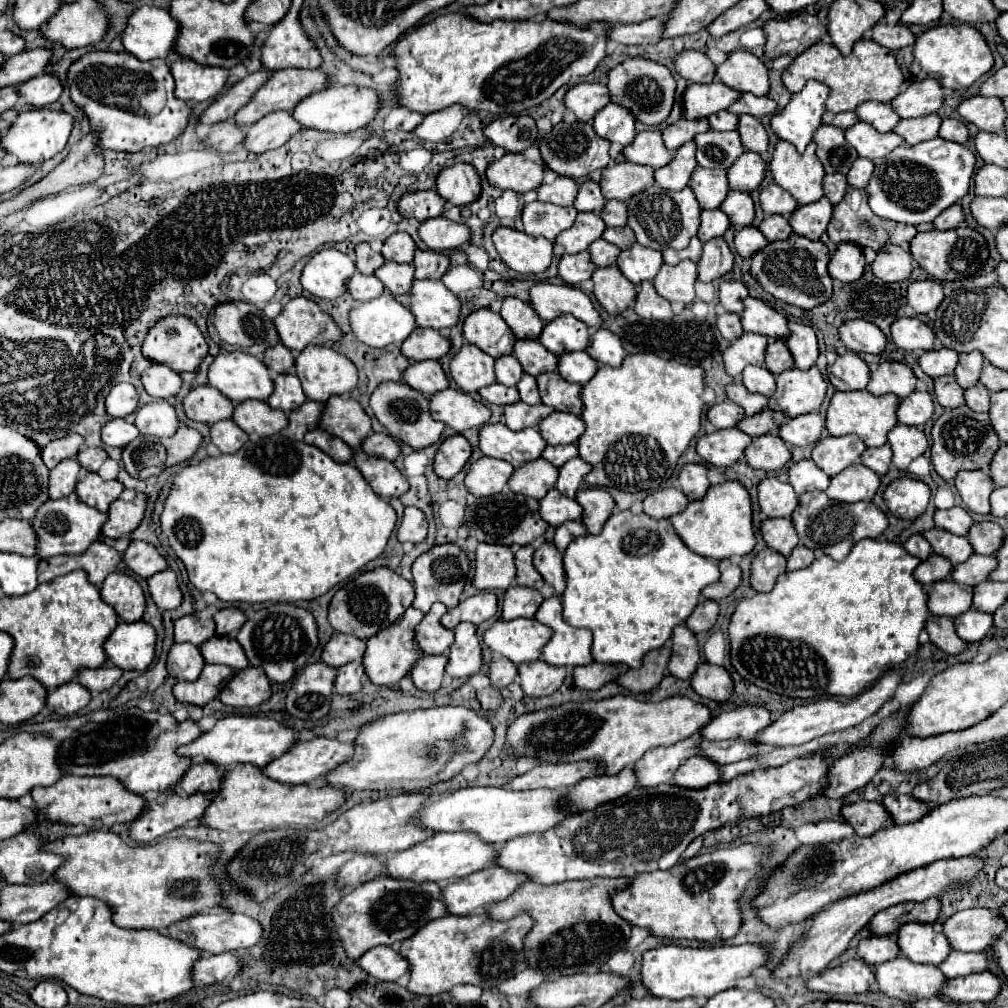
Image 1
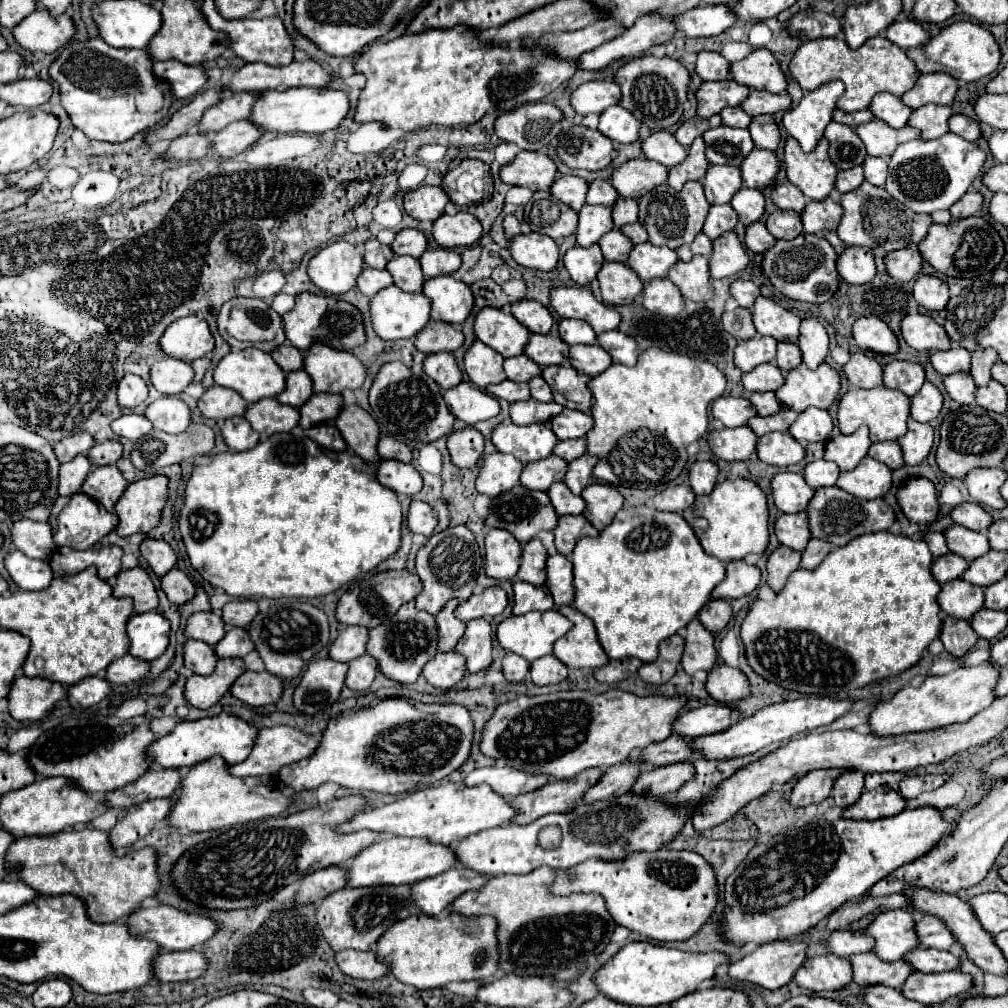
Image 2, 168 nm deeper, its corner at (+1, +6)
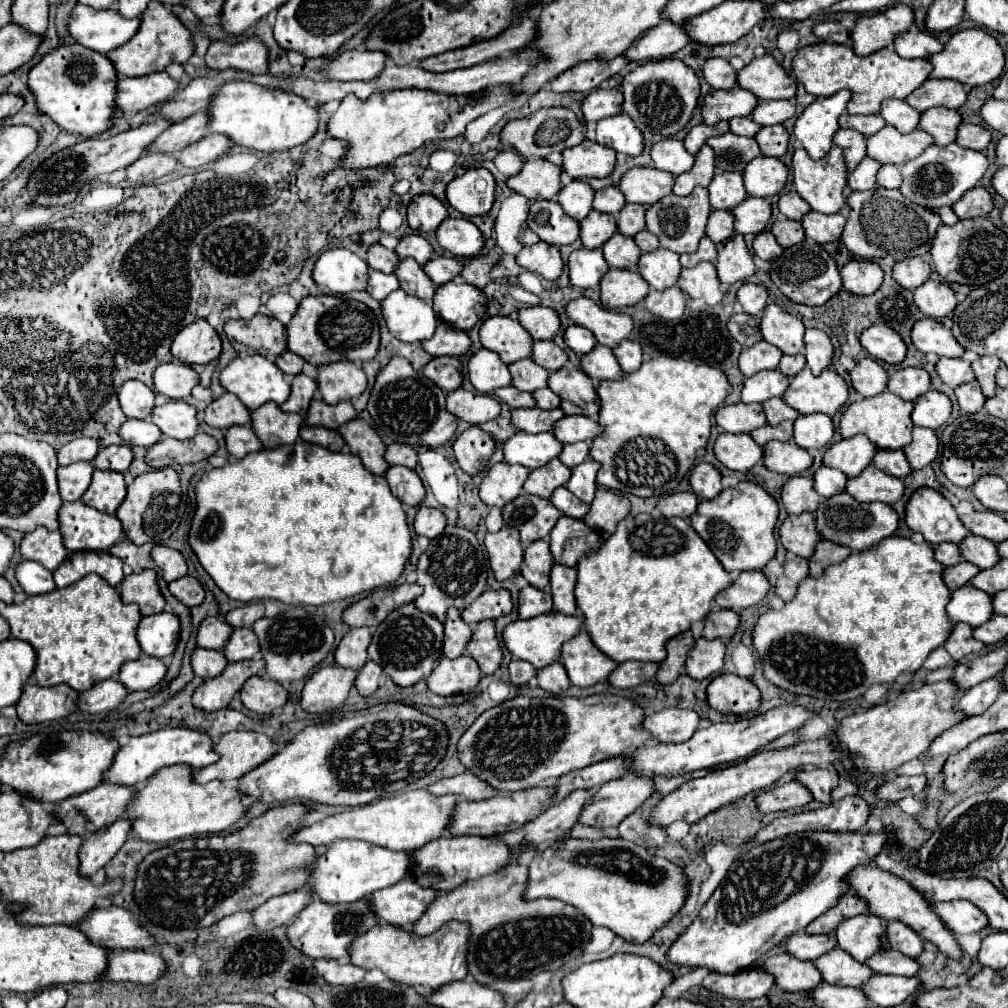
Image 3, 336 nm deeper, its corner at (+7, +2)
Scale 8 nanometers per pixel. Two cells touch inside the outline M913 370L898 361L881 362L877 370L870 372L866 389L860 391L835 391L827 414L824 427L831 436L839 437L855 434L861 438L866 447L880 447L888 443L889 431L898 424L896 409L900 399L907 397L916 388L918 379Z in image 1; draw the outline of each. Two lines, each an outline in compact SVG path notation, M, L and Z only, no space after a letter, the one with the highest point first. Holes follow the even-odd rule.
M881 362L877 370L870 372L866 390L874 396L892 393L900 399L905 398L916 389L915 383L918 379L913 373L913 370L903 362Z
M866 389L860 391L835 391L829 402L824 427L831 436L839 437L855 434L861 438L866 447L880 447L888 443L889 431L898 424L896 409L900 398L895 394L874 396Z

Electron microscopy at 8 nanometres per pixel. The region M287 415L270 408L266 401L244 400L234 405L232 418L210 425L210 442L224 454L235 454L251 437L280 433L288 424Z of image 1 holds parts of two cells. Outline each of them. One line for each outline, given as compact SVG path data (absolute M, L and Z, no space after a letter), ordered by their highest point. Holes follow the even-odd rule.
M244 400L234 405L233 420L248 436L264 438L280 433L288 424L285 412L270 408L266 401Z
M220 420L210 425L210 442L224 454L235 454L251 439L233 420Z

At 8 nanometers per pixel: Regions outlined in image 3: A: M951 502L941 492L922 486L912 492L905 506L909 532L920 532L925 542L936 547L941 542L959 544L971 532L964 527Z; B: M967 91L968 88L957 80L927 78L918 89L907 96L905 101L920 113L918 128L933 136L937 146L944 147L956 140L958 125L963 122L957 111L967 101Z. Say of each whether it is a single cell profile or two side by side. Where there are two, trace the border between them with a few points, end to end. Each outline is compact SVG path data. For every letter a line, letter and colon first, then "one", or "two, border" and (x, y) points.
A: one
B: two, border (957, 110), (950, 107), (934, 106), (928, 107), (920, 113)

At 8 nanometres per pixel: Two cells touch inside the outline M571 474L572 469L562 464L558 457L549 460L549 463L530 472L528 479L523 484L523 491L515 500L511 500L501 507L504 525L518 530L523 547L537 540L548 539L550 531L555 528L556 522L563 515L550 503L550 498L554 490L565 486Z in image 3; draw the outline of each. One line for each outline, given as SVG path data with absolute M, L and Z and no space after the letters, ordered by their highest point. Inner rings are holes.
M558 457L549 460L540 468L531 471L523 484L523 491L542 498L550 499L554 490L565 486L570 479L572 469L562 464Z
M521 491L515 500L501 509L504 525L518 530L523 547L537 540L548 539L550 531L563 515L550 503L550 499L525 491Z

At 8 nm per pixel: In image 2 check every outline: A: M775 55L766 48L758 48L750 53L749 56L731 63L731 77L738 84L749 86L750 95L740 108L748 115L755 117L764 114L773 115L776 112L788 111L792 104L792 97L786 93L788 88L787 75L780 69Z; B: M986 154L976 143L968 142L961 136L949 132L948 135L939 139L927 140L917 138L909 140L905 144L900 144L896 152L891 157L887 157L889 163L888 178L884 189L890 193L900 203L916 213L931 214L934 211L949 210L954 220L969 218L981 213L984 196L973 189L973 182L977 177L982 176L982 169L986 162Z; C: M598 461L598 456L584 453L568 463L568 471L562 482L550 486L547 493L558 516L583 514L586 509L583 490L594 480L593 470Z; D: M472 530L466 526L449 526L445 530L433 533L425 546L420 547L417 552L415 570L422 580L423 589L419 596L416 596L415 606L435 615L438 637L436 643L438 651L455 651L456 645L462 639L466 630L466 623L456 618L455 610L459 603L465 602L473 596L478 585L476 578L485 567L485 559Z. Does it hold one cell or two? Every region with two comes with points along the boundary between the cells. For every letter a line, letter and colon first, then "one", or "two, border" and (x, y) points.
A: two, border (751, 89), (767, 90), (772, 93), (785, 92)
B: two, border (972, 188), (966, 191), (949, 209)
C: two, border (563, 480), (574, 493), (581, 495)
D: two, border (459, 602), (455, 598), (451, 598), (435, 615)

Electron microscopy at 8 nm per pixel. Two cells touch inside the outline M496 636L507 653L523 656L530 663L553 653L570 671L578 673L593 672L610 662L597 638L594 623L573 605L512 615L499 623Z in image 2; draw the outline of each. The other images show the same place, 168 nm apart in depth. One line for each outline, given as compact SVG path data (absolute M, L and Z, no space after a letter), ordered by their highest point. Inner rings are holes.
M573 605L559 606L574 627L553 646L553 654L572 672L593 672L610 662L604 648L597 638L596 627L592 620L581 614Z
M558 608L546 611L531 611L524 615L512 615L499 623L496 630L497 640L507 653L518 654L525 660L532 663L542 656L553 653L553 646L559 638L562 638L574 627L564 613L560 613Z

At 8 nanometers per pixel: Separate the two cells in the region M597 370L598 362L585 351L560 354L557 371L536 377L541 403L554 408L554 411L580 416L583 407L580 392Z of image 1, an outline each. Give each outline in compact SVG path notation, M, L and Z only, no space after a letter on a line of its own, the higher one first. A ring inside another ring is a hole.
M585 351L565 352L558 356L557 371L568 382L580 384L590 382L598 370L598 362L591 359Z
M558 371L537 376L536 383L541 403L554 408L554 411L581 415L583 401L580 397L582 390L580 384L568 382L558 374Z

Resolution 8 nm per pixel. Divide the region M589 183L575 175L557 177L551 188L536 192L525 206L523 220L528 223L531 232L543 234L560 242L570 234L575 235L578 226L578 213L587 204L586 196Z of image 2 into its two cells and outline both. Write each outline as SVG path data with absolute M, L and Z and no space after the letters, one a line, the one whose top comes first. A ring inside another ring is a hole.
M564 175L557 177L550 188L550 192L557 200L572 208L573 212L580 213L580 210L587 204L588 189L589 183L584 178Z
M550 189L536 192L528 205L525 206L523 212L523 220L528 223L531 232L543 234L548 236L554 241L560 242L570 234L575 235L578 226L578 213L573 212L572 208L557 200L552 196Z

